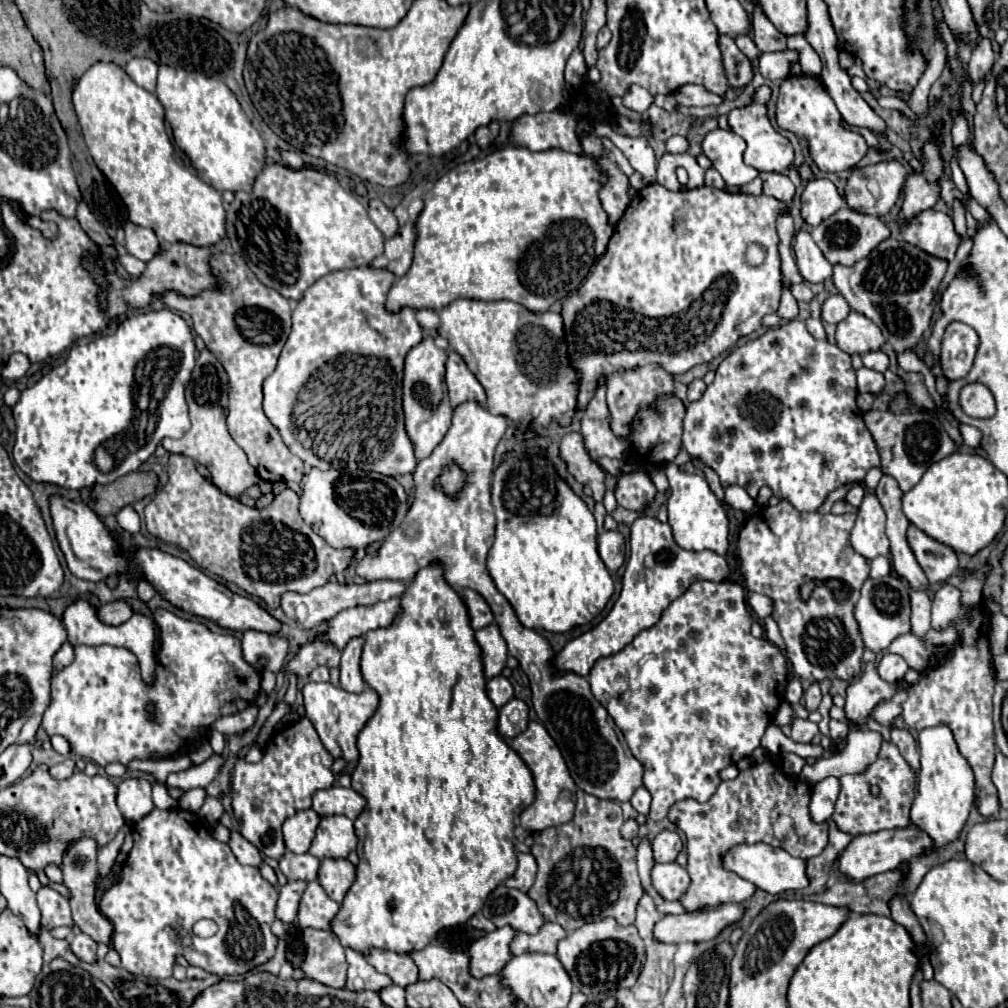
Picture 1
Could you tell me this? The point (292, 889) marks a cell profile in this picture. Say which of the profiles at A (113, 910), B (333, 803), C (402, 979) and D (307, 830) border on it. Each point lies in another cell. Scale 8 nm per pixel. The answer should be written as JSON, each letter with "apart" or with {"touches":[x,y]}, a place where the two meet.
{"A":{"touches":[276,903]},"B":"apart","C":"apart","D":"apart"}

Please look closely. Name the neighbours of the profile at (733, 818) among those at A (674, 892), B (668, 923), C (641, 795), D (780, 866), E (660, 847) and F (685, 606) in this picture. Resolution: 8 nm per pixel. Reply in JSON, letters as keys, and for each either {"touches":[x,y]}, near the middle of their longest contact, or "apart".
{"A":{"touches":[688,883]},"B":{"touches":[714,905]},"C":"apart","D":{"touches":[752,843]},"E":{"touches":[681,834]},"F":{"touches":[693,799]}}

